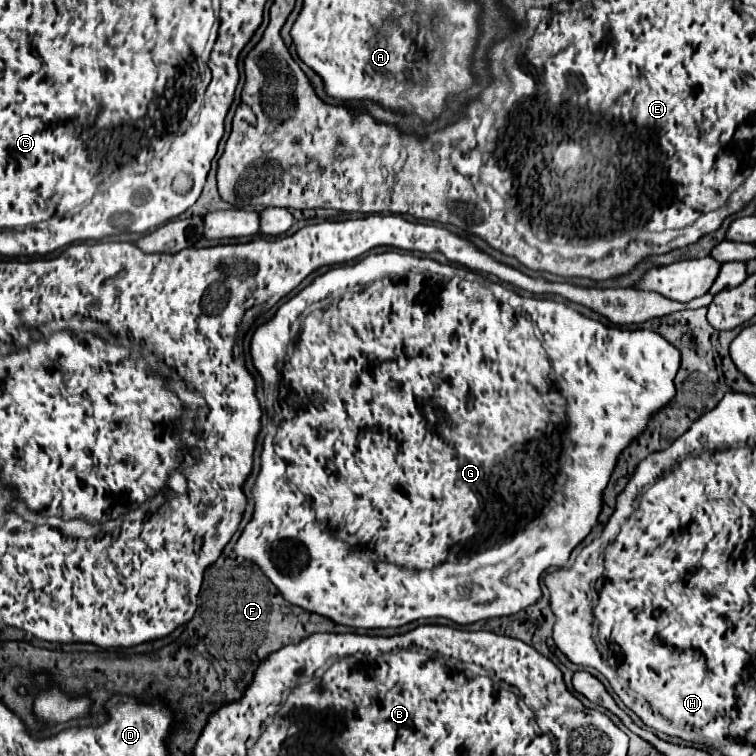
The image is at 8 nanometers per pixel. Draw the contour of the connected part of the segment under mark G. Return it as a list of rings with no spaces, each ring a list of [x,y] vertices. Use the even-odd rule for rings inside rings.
[[[406,252],[368,254],[366,258],[362,258],[362,260],[358,260],[354,264],[336,266],[336,268],[330,268],[328,272],[316,276],[304,290],[300,290],[296,296],[292,296],[288,302],[284,302],[268,322],[260,324],[256,328],[256,332],[252,336],[252,342],[250,342],[250,354],[252,354],[252,364],[254,364],[254,356],[272,356],[272,362],[270,362],[272,364],[272,372],[270,372],[270,376],[272,374],[276,376],[274,380],[278,384],[278,392],[276,390],[266,390],[266,380],[268,380],[268,372],[266,372],[266,378],[262,376],[262,388],[264,388],[266,412],[268,412],[268,418],[270,418],[272,423],[267,425],[268,433],[264,439],[261,453],[261,469],[254,486],[252,486],[252,496],[254,496],[254,502],[256,502],[254,504],[254,514],[252,514],[250,522],[246,524],[246,528],[242,530],[240,538],[236,540],[234,552],[238,556],[242,556],[244,560],[250,560],[252,564],[258,564],[258,568],[262,568],[262,572],[270,578],[270,582],[282,592],[284,600],[288,600],[290,604],[296,604],[296,606],[300,606],[300,608],[304,608],[308,612],[322,614],[322,616],[334,620],[336,624],[344,624],[344,626],[352,626],[352,628],[398,628],[402,624],[408,624],[408,622],[414,622],[414,620],[420,620],[420,618],[448,618],[448,620],[452,620],[456,624],[472,624],[472,622],[486,620],[486,618],[510,616],[510,614],[516,614],[516,612],[520,612],[522,608],[526,608],[530,604],[536,604],[540,600],[540,596],[542,596],[540,576],[544,572],[548,572],[548,570],[564,568],[564,564],[570,558],[570,552],[588,536],[588,532],[596,524],[598,512],[602,510],[602,492],[606,490],[606,484],[608,484],[608,480],[610,480],[610,476],[614,472],[614,464],[616,464],[620,452],[626,448],[626,444],[634,442],[634,436],[640,436],[646,430],[646,424],[650,424],[650,416],[654,416],[654,412],[658,412],[658,408],[664,408],[674,398],[674,392],[676,392],[674,376],[676,376],[678,366],[680,366],[680,352],[670,342],[666,342],[660,334],[656,334],[652,330],[646,330],[646,328],[626,330],[626,328],[618,328],[618,326],[606,326],[606,324],[602,324],[598,320],[582,316],[580,312],[576,312],[574,308],[570,308],[570,306],[566,306],[562,302],[556,302],[556,300],[550,300],[550,298],[520,296],[518,292],[508,290],[502,284],[490,282],[488,278],[480,276],[474,270],[462,268],[462,272],[460,272],[458,266],[440,264],[440,262],[432,260],[432,258],[418,258],[418,256],[412,256],[412,254],[406,254]],[[536,332],[542,336],[542,342],[536,338]],[[326,462],[328,462],[326,470],[330,470],[330,486],[328,488],[326,488],[326,474],[322,472]]]

